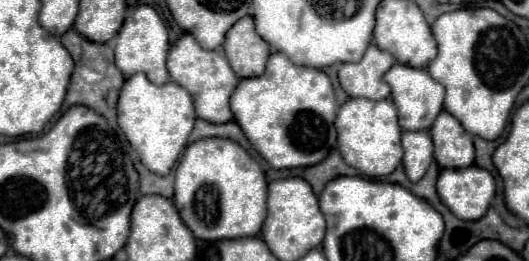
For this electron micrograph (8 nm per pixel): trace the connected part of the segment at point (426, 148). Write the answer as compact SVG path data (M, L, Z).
M402 132L404 170L410 182L418 182L432 162L432 140L428 132Z

